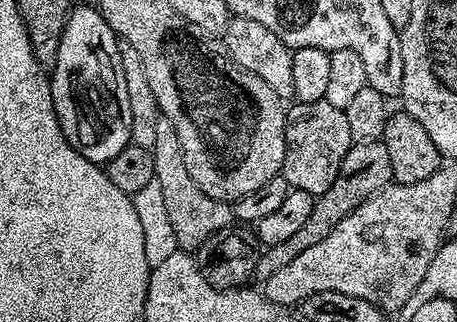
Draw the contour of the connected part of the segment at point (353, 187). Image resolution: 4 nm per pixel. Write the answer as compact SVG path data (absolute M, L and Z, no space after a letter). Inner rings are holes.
M382 140L354 142L341 163L337 179L333 179L333 187L316 197L315 206L305 227L301 227L301 231L296 231L290 239L285 239L285 243L277 243L260 252L254 280L259 283L267 281L273 271L286 267L292 259L301 255L301 251L309 251L313 243L321 243L321 239L325 239L325 235L329 235L329 231L333 231L333 227L337 227L337 223L341 223L345 215L352 213L362 201L368 201L372 195L392 184L392 181L393 163L389 163L389 151L385 151Z

